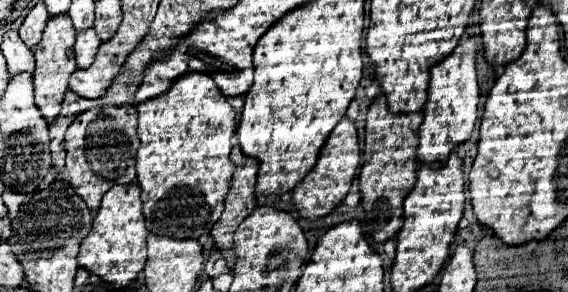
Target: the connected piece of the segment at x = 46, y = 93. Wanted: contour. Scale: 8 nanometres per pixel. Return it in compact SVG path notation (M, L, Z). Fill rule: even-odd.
M52 16L44 28L44 36L40 44L34 48L36 58L36 70L34 70L34 94L36 94L36 106L40 108L42 116L52 122L60 114L60 104L64 98L64 92L68 88L68 76L76 70L74 62L74 40L76 30L72 20L68 16Z

